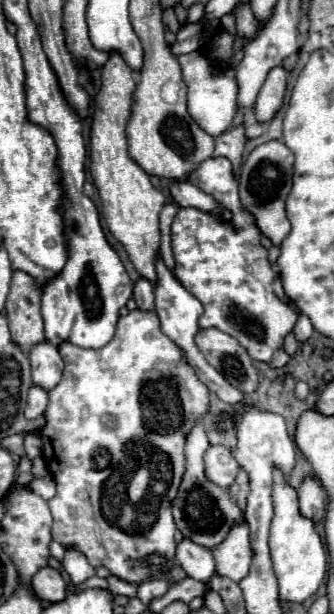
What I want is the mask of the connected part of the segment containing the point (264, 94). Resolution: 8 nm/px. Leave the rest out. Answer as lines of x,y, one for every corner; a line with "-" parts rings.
284,66
272,68
258,98
256,98
256,118
260,122
274,118
274,114
280,110
286,94
286,70

